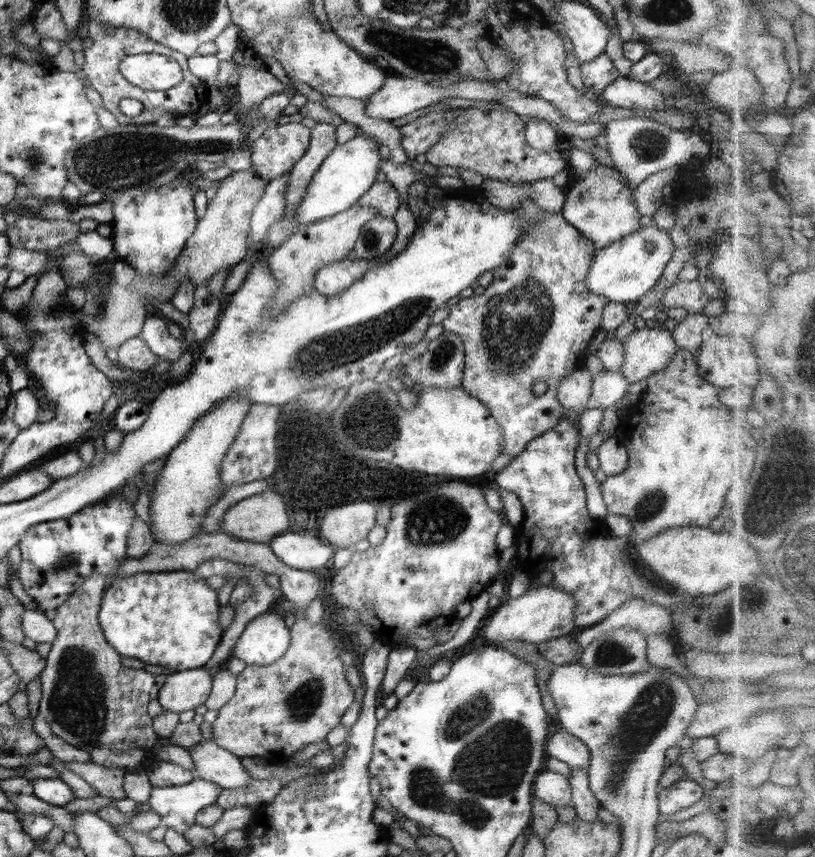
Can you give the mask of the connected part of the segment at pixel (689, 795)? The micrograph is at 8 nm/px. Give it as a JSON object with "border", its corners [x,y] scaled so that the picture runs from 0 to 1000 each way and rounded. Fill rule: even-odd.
{"border":[[[848,909],[832,910],[821,919],[809,922],[806,933],[810,950],[825,951],[847,943],[847,940],[864,931],[865,924],[859,915]]]}

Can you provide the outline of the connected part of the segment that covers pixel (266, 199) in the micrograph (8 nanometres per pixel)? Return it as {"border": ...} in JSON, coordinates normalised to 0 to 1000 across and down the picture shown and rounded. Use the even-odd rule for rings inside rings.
{"border":[[[348,203],[341,208],[328,211],[320,233],[309,246],[307,270],[309,282],[307,292],[314,291],[317,295],[323,293],[321,281],[329,268],[348,252],[352,246],[351,224],[355,217],[357,203]]]}

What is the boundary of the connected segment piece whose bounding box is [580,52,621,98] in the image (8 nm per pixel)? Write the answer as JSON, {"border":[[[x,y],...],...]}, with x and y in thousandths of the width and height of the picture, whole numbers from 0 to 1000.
{"border":[[[742,61],[735,67],[712,75],[712,82],[719,110],[726,114],[735,114],[741,103],[762,88]]]}

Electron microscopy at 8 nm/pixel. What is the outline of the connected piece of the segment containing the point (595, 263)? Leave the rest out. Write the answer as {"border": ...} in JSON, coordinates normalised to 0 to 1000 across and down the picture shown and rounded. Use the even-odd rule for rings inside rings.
{"border":[[[800,261],[796,266],[787,265],[756,284],[731,292],[718,327],[719,334],[729,344],[739,345],[748,354],[767,355],[785,350],[809,329],[825,301],[825,293],[829,292],[821,274]]]}

